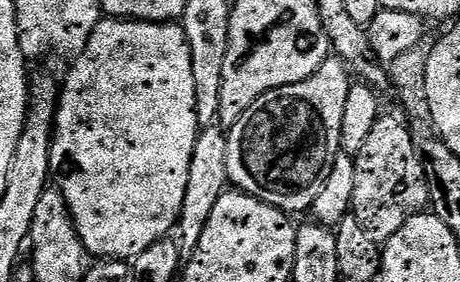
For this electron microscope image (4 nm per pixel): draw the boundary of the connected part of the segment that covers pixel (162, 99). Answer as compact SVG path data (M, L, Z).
M102 17L87 46L76 56L69 70L69 75L63 78L61 100L57 103L57 124L53 128L53 148L51 150L52 173L55 184L61 189L73 223L90 255L101 260L132 260L138 258L151 244L162 241L169 229L176 227L181 218L184 197L187 196L188 178L191 176L192 156L195 152L199 135L197 121L197 81L193 71L191 44L185 35L184 25L171 22L135 22L127 18Z

